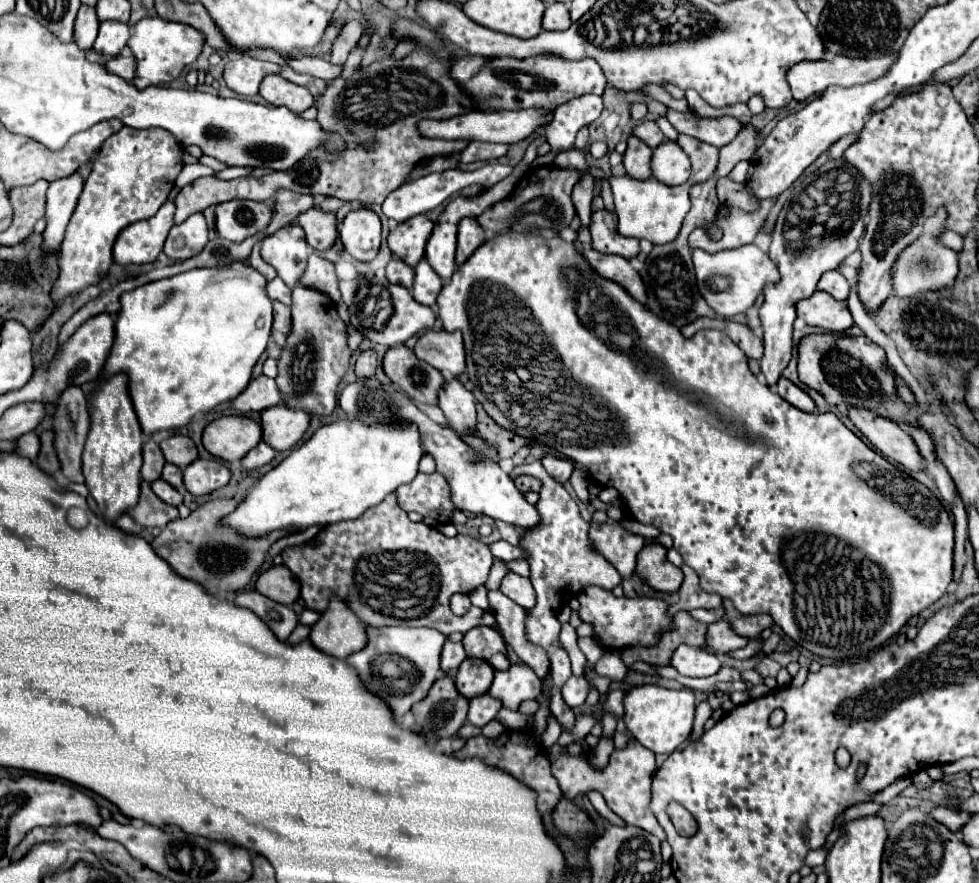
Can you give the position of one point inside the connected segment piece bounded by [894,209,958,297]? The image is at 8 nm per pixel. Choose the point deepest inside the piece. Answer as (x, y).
(926, 264)

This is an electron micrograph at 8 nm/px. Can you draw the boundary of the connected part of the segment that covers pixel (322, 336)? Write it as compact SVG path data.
M302 283L296 285L292 289L292 329L288 333L286 345L282 347L282 353L278 359L278 377L274 379L280 389L280 397L284 397L280 405L306 411L310 417L328 417L336 407L336 391L350 367L350 359L352 359L352 349L348 349L346 323L340 319L334 301L326 293L314 287L308 287Z

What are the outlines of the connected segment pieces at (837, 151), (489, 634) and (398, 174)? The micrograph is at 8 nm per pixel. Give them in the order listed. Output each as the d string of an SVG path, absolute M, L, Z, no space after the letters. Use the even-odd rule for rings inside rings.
M846 135L846 137L838 139L836 143L832 143L832 145L828 147L828 151L826 151L826 153L828 153L828 159L832 159L832 161L840 159L842 153L844 153L844 149L846 149L852 141L856 141L856 135Z
M474 627L466 631L462 639L468 657L484 659L494 669L508 669L510 661L506 657L506 643L494 627Z
M420 49L412 51L408 57L400 61L384 59L380 63L360 67L350 79L330 81L326 93L320 97L316 107L316 121L324 129L336 131L346 139L348 149L344 153L328 155L312 151L294 169L284 173L272 171L262 177L240 177L232 181L200 177L194 183L180 189L180 193L176 195L174 223L180 225L190 215L230 199L270 201L270 197L274 197L274 193L280 189L312 195L334 195L342 201L384 203L388 193L392 193L400 183L408 179L412 167L420 159L446 153L460 153L468 145L468 141L440 141L420 137L420 133L416 131L416 123L424 117L450 119L454 115L462 115L474 109L474 105L470 105L470 99L448 77L446 63L436 59L428 51ZM372 137L378 141L378 145L366 151L360 141Z

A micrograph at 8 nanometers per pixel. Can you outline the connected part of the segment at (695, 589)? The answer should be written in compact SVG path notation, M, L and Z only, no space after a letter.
M682 565L682 573L684 573L684 583L678 591L680 601L668 608L669 616L674 617L678 611L684 611L684 609L718 609L718 607L722 607L722 597L702 591L698 585L698 575L688 565Z

